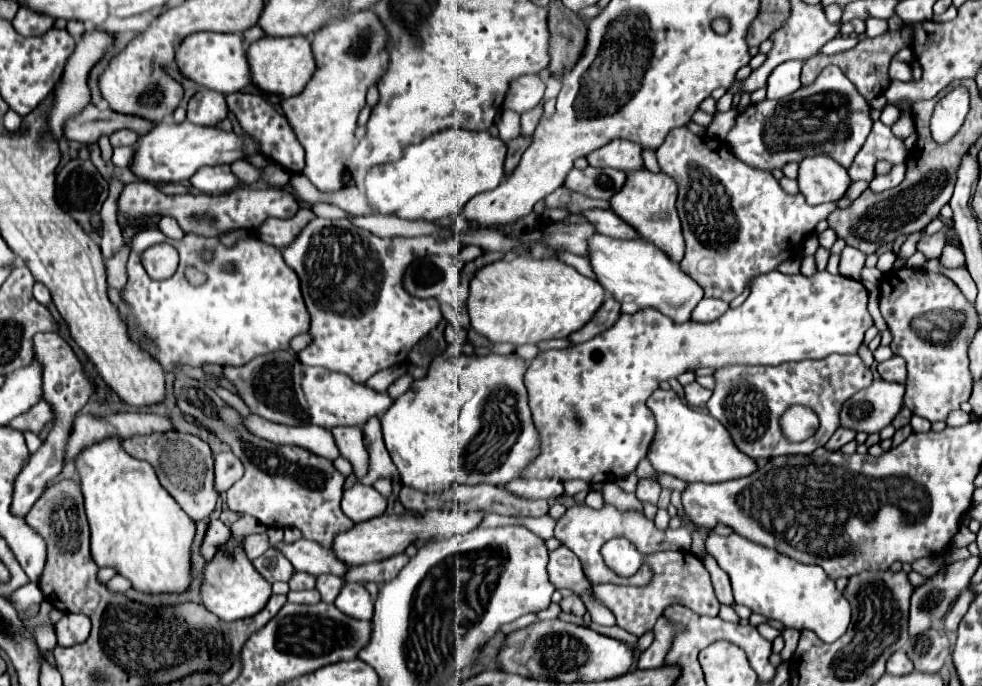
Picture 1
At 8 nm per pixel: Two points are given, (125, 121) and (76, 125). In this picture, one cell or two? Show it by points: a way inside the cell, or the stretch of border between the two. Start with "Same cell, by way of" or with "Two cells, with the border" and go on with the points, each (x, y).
Same cell, by way of (99, 125)

